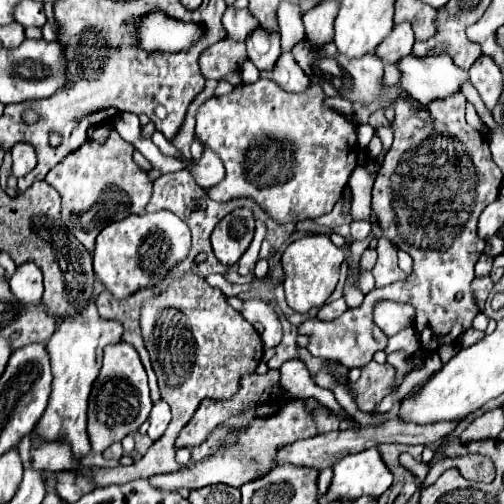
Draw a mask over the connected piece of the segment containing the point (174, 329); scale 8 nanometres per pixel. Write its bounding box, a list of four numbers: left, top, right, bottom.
[74,273,264,487]

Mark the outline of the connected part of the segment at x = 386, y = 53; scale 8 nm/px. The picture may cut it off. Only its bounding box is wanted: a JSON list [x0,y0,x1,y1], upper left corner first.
[376,23,414,63]

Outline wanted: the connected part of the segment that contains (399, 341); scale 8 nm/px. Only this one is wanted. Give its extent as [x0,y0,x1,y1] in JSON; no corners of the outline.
[384,327,418,355]

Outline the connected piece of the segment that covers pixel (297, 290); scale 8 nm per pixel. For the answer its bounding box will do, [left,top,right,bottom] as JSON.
[282,235,344,313]

